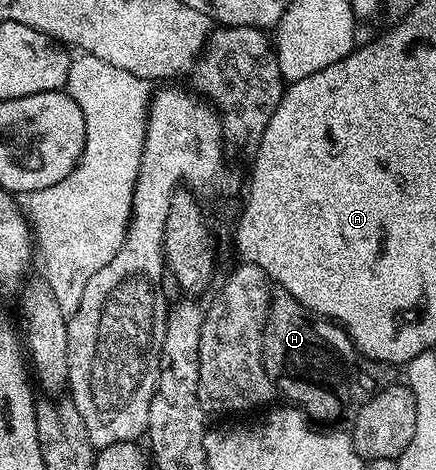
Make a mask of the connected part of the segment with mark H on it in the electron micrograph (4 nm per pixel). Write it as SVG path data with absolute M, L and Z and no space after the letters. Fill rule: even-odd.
M282 290L271 293L271 305L267 311L267 321L263 327L263 365L272 385L288 396L292 405L298 406L312 421L339 420L342 416L354 417L365 402L369 402L378 392L396 383L396 369L380 360L370 360L356 348L351 337L338 324L316 318L303 304Z

